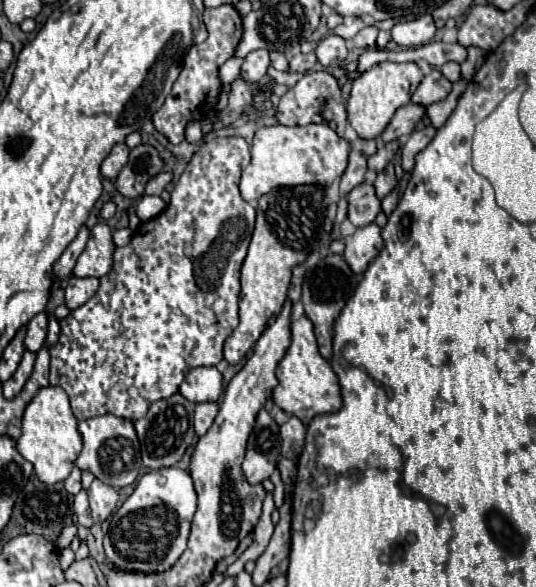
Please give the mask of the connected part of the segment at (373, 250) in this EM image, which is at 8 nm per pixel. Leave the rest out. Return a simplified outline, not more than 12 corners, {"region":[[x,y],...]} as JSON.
{"region":[[373,222],[345,238],[343,258],[363,274],[383,248]]}

